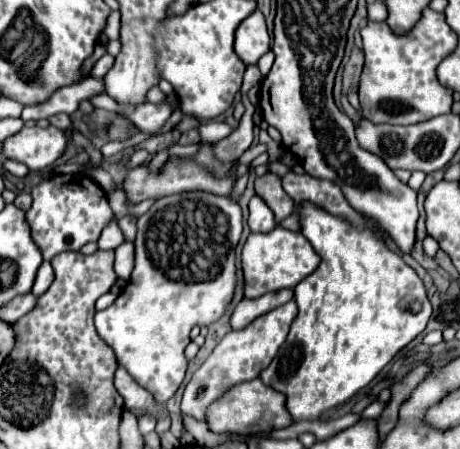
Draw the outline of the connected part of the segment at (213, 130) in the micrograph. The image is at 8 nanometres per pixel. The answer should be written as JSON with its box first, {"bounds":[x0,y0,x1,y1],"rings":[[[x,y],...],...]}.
{"bounds":[199,122,232,143],"rings":[[[208,122],[206,129],[204,124],[202,127],[199,127],[200,141],[215,143],[225,137],[227,137],[232,132],[232,129],[227,125],[227,135],[226,128],[223,129],[221,123],[218,122]]]}

